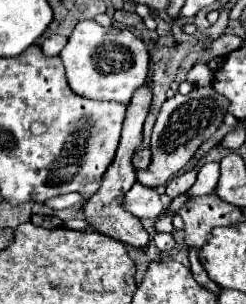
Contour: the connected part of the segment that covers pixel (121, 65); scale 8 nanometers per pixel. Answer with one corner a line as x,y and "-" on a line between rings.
81,21
73,29
69,43
61,51
61,59
65,63
69,87
87,99
129,103
133,93
143,87
149,73
149,53
139,37
129,29
101,27
95,21

